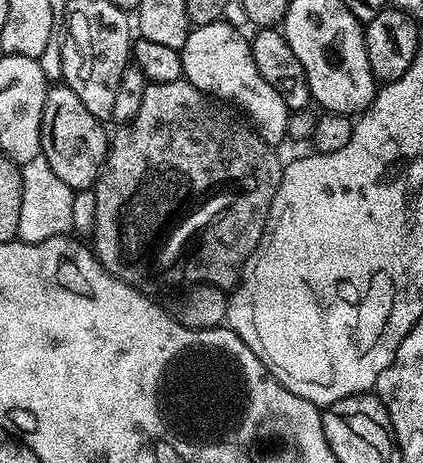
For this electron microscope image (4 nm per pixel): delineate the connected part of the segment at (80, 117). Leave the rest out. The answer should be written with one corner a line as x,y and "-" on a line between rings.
55,83
47,90
45,99
45,111
41,115
41,147
39,148
41,156
47,160
49,167
53,167
53,175
61,179
73,191
80,189
91,189
99,173
103,169
103,160
107,158
109,148
109,133
104,122
99,121
81,104
81,99
73,95
73,91
62,83

